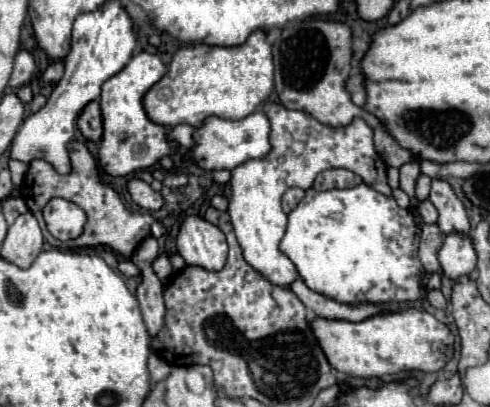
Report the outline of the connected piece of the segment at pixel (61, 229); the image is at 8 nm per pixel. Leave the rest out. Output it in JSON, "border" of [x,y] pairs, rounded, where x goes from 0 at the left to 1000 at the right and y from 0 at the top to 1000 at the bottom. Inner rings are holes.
{"border":[[[110,486],[96,499],[88,536],[102,577],[122,592],[163,582],[176,553],[176,523],[155,499],[127,486]]]}

